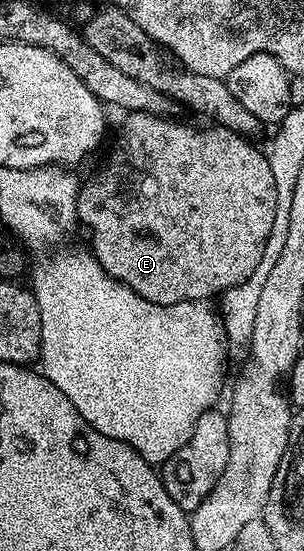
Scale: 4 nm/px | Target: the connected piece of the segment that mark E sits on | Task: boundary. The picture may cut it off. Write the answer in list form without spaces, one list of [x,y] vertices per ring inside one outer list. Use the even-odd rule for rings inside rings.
[[[133,111],[126,116],[123,128],[119,131],[119,140],[107,159],[107,164],[79,188],[77,196],[77,215],[85,226],[91,227],[91,243],[93,254],[100,265],[114,279],[121,281],[129,289],[133,289],[141,297],[153,301],[157,305],[173,305],[182,299],[197,299],[211,301],[222,296],[223,292],[248,281],[253,271],[261,262],[265,245],[272,232],[277,208],[277,187],[273,181],[268,156],[237,132],[214,129],[215,131],[197,131],[193,127],[185,127],[181,123],[170,123],[167,117],[150,115],[144,111]]]

